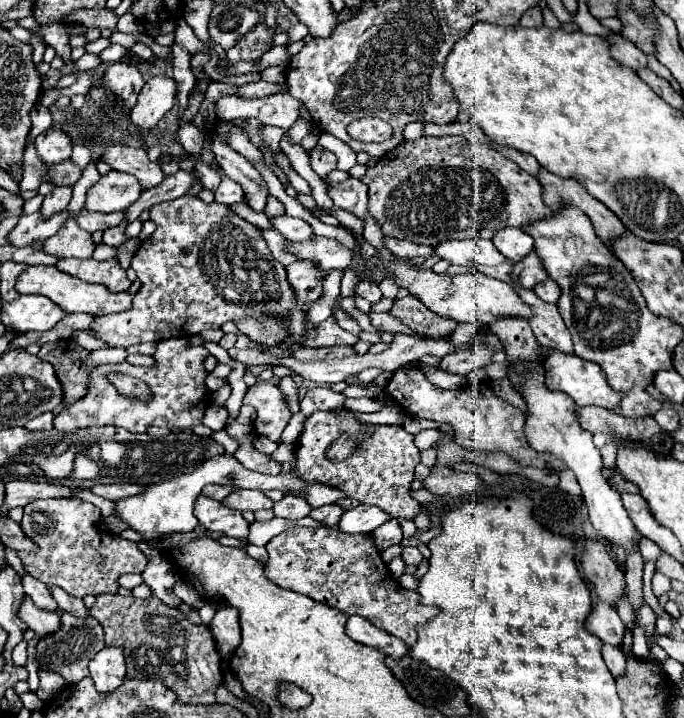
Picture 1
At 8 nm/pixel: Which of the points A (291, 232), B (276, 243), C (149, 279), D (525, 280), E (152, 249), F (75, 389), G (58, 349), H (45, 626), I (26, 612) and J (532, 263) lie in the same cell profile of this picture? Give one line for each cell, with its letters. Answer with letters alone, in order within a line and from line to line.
A
B
C E
D J
F G
H I

